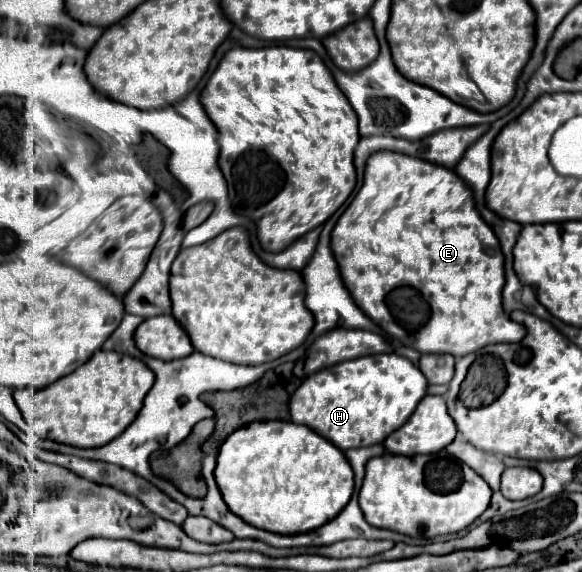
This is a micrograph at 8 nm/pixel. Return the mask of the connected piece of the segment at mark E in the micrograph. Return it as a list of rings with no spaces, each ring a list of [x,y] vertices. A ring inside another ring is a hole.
[[[377,151],[369,157],[367,161],[367,169],[365,169],[365,181],[363,181],[363,187],[359,189],[359,193],[355,195],[355,199],[351,201],[351,205],[347,207],[347,211],[341,215],[341,219],[337,221],[333,233],[331,233],[331,249],[333,249],[333,255],[339,263],[339,271],[341,271],[341,277],[347,285],[347,289],[351,291],[355,303],[367,313],[367,317],[371,317],[373,323],[377,323],[389,337],[401,341],[403,345],[407,347],[413,347],[417,349],[419,353],[449,353],[453,355],[455,359],[459,357],[465,357],[469,353],[475,353],[477,349],[483,349],[485,345],[491,345],[491,343],[509,343],[509,341],[521,341],[526,335],[526,329],[523,325],[515,323],[509,319],[509,315],[505,315],[503,311],[503,305],[501,305],[501,289],[505,285],[505,269],[503,269],[503,253],[501,253],[501,245],[493,233],[493,229],[481,219],[477,207],[475,207],[475,199],[473,199],[473,193],[469,193],[469,187],[465,185],[465,181],[461,181],[461,177],[457,177],[457,173],[453,173],[453,169],[445,169],[441,165],[433,165],[431,161],[421,161],[419,157],[411,157],[411,155],[405,155],[405,153],[395,153],[395,151]],[[399,189],[407,189],[409,195],[405,197],[403,193],[399,193]],[[395,287],[413,287],[421,293],[423,301],[427,303],[425,305],[425,311],[421,311],[419,307],[419,315],[417,315],[417,323],[415,323],[415,329],[407,331],[403,325],[399,325],[395,321],[395,317],[391,315],[387,303],[385,303],[385,297],[387,293],[391,293]]]

